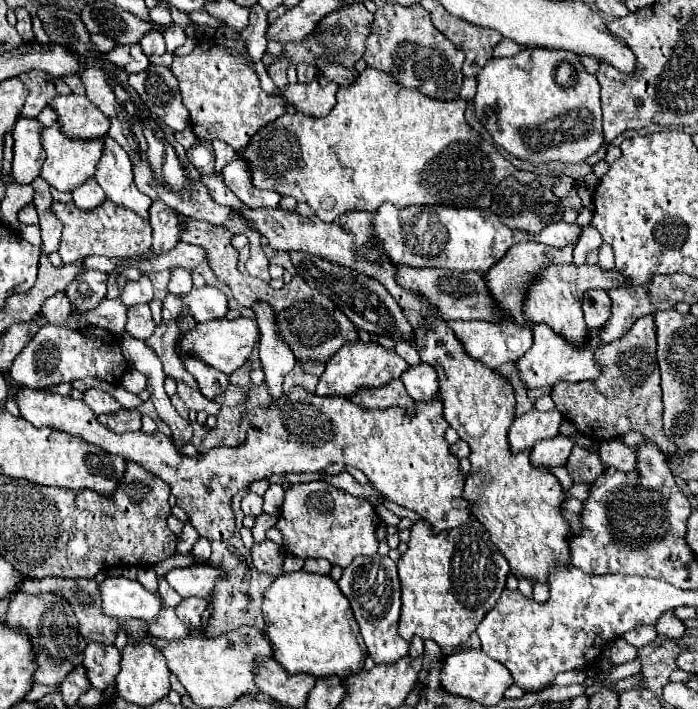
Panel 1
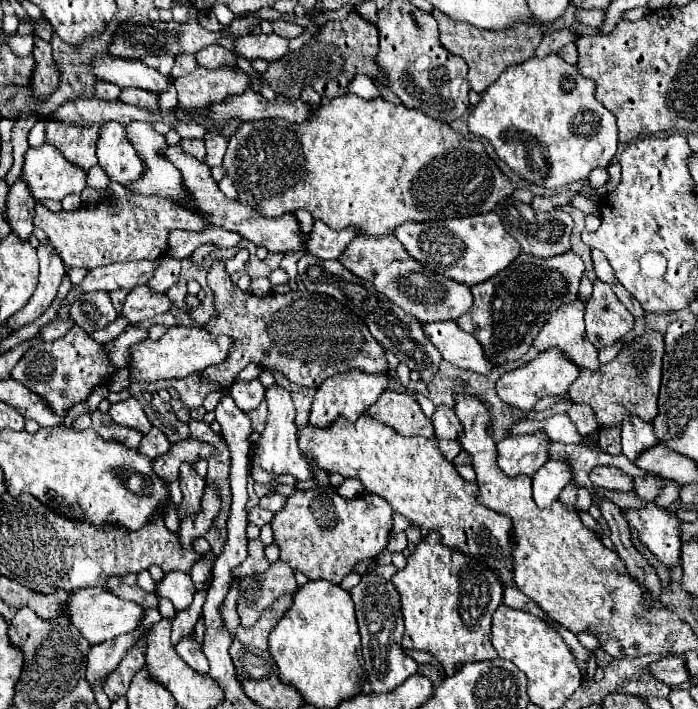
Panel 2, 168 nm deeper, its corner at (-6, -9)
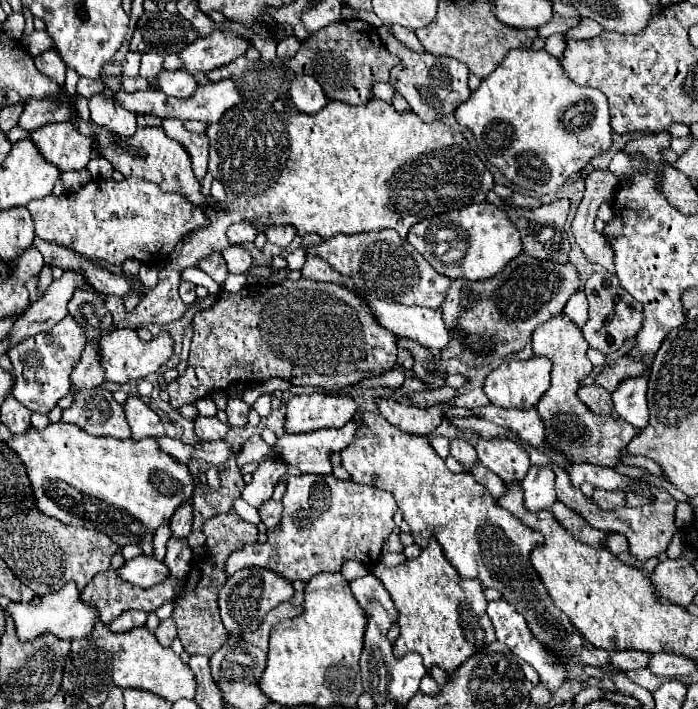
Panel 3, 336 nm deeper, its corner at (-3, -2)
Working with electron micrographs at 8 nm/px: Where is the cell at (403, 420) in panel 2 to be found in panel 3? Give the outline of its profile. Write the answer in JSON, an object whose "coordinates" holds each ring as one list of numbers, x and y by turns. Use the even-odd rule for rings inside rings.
{"coordinates":[[379,399,377,401,383,417,399,427,405,433,415,433,415,435,427,435,435,431,435,427,441,423,443,417,443,407,435,405,429,409,419,409,413,405,401,405,393,399]]}

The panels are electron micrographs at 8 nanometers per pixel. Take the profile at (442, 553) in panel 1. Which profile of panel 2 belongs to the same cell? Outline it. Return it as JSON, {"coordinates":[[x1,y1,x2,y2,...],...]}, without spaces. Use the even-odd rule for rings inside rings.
{"coordinates":[[430,532,428,536,422,536,416,550,410,554,406,568,402,568,398,574,392,576,392,582,400,594,402,602,402,614,404,614,404,638,402,644,406,648,416,648,430,652,436,656,436,660,444,666,446,676,452,676,456,668,460,668,466,662,478,662,478,660,494,660,498,658,492,642,490,642,490,620,496,608,502,604,504,584,496,576,494,570,490,570,480,558,468,556,464,552,452,550,444,544,440,544,440,538,436,532]]}

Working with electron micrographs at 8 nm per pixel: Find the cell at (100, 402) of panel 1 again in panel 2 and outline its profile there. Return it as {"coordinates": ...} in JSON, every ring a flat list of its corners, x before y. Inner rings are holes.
{"coordinates":[[128,398,124,402,118,402,118,404,112,404,110,410,108,410,108,416,120,424,120,426,126,426,126,428,134,428,142,434,146,434,152,424,150,420,146,418,144,410,142,410,142,404,136,400,136,398]]}

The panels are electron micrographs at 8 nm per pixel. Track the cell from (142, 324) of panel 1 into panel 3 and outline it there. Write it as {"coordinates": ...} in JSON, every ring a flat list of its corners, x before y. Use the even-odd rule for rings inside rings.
{"coordinates":[[89,341,81,353,81,359,77,363,77,367,73,369,73,389,69,393,75,391,83,391,83,389,93,389,97,385,101,385,105,381,105,371,99,365,99,355,97,355,97,345,93,341]]}

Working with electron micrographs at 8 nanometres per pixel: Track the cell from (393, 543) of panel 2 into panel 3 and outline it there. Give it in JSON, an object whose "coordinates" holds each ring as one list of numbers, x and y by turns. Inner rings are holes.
{"coordinates":[[395,527,393,533,387,537,387,541,385,541,385,545,383,545,383,553,387,553,387,551,401,553,403,550,404,546,401,545,401,541,399,541,399,527]]}

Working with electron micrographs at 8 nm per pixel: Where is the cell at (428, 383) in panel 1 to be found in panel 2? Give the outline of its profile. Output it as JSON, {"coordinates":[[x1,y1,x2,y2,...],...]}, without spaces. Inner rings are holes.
{"coordinates":[[446,404,436,406,436,410,432,414,432,424,434,424,434,432,436,432,438,438,458,440,460,420,458,420,456,412,450,406,446,406]]}

